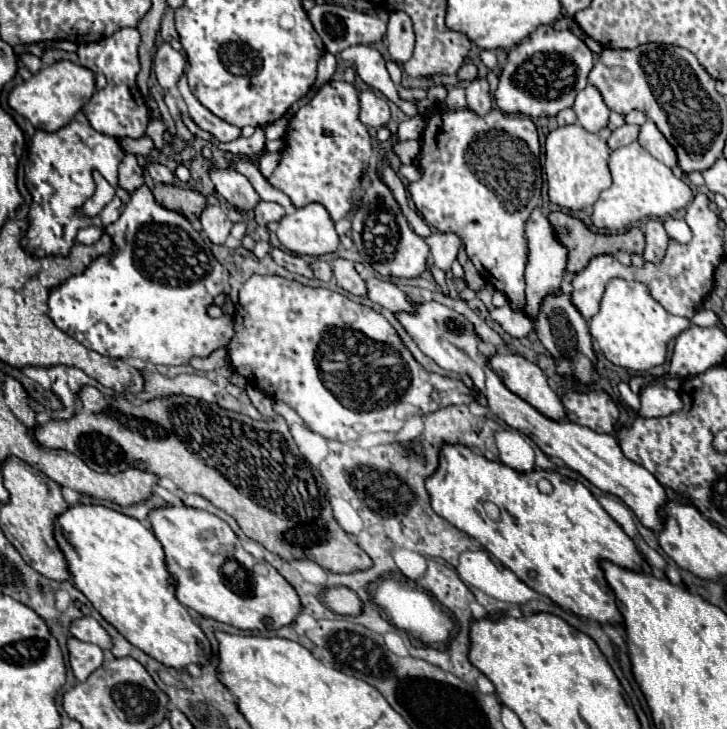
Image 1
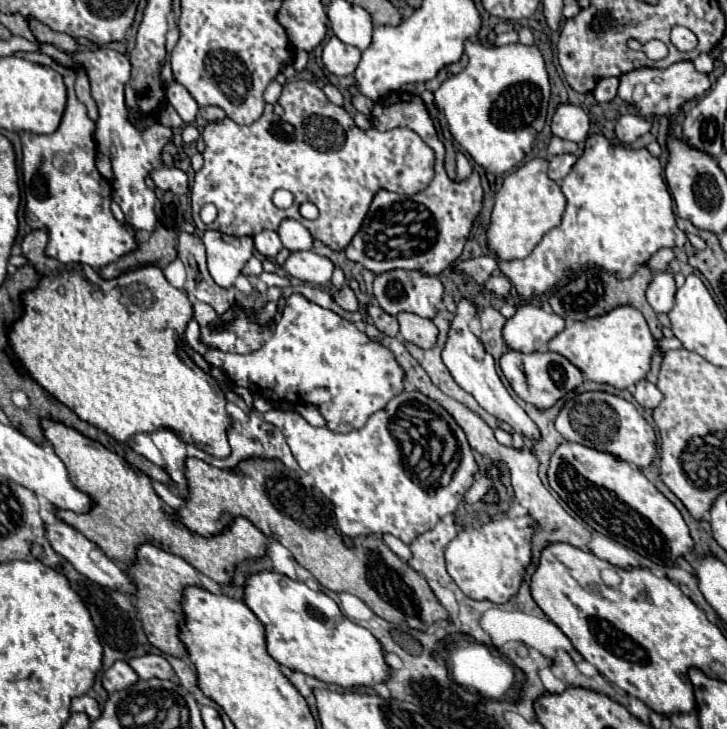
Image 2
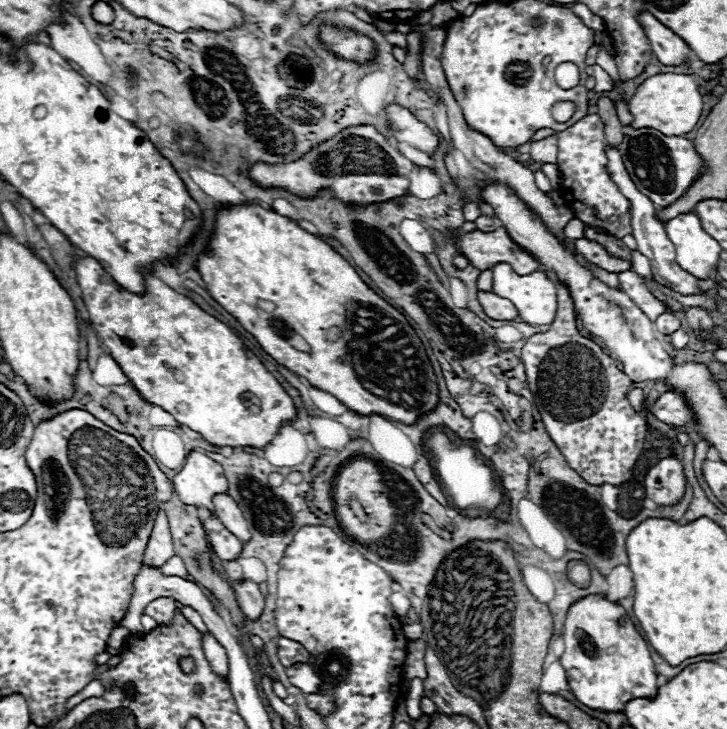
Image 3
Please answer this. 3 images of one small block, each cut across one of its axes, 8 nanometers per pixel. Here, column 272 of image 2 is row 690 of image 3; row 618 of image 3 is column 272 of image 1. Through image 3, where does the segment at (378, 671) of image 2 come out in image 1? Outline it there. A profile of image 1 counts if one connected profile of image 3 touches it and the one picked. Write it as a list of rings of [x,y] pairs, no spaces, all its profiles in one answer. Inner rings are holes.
[[[164,506],[164,508],[152,510],[148,520],[152,524],[154,536],[160,540],[166,552],[166,564],[176,584],[176,598],[184,606],[196,610],[198,614],[206,618],[230,624],[238,630],[258,630],[258,632],[290,626],[296,620],[296,616],[302,612],[302,602],[296,590],[270,564],[266,564],[268,576],[258,576],[254,572],[254,564],[258,560],[242,548],[238,536],[218,516],[212,516],[204,510],[196,510],[190,506]]]

